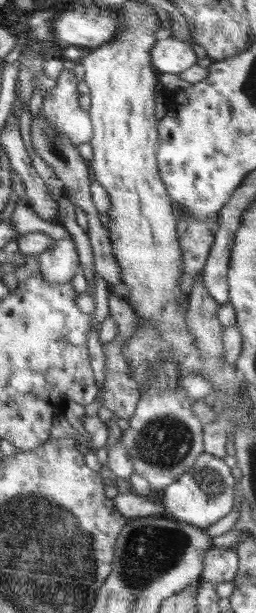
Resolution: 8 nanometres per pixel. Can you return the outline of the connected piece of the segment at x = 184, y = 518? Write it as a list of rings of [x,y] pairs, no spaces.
[[[202,452],[174,483],[165,487],[162,503],[166,506],[166,513],[169,517],[198,528],[208,528],[230,513],[235,483],[235,472],[224,462],[223,458]]]

